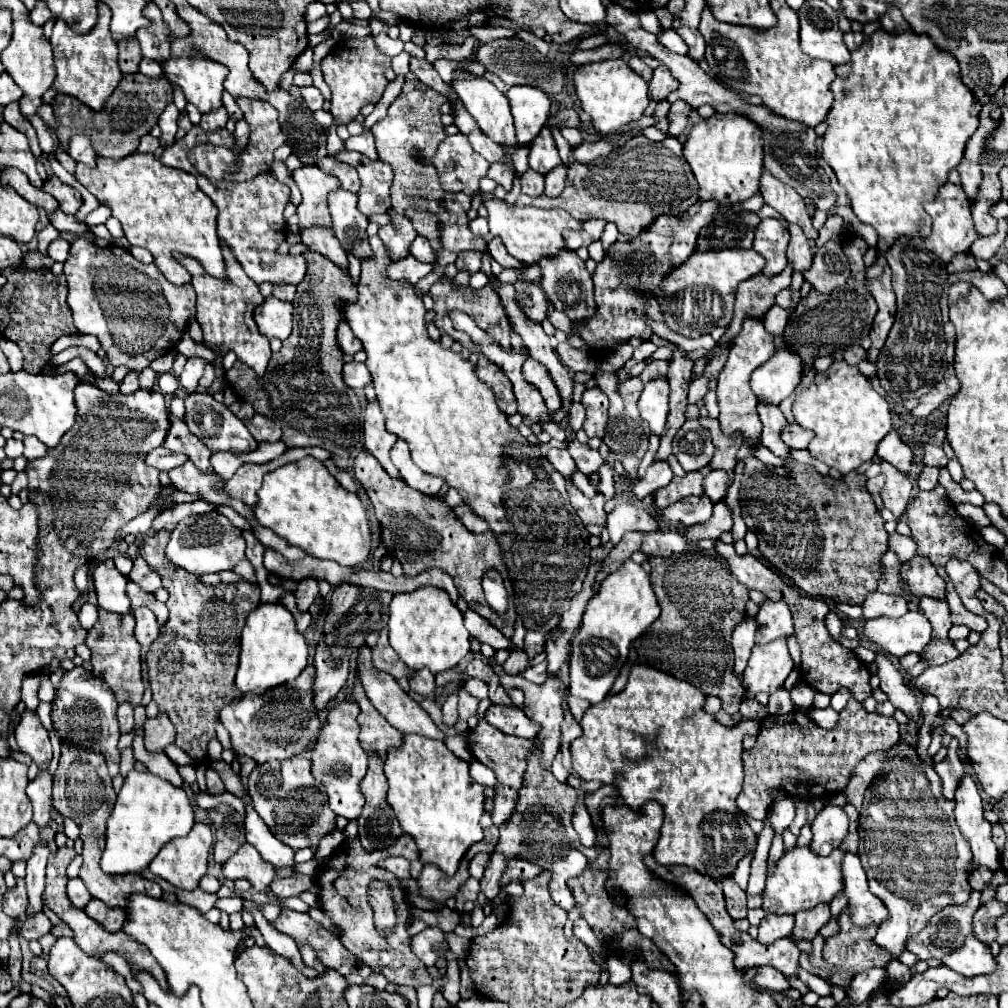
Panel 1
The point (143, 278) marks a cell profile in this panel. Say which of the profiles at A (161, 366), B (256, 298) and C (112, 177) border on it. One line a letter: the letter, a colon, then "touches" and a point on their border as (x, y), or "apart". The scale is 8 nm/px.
A: touches (161, 356)
B: touches (196, 298)
C: touches (166, 277)

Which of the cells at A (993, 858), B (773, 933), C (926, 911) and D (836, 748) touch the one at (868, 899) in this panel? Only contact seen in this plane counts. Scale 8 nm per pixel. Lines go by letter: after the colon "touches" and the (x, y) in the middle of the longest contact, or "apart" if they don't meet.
A: apart
B: apart
C: touches (871, 890)
D: apart

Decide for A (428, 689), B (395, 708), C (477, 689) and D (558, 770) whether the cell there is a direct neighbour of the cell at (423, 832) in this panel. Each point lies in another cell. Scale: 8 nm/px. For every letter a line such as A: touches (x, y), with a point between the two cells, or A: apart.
A: apart
B: touches (423, 735)
C: apart
D: apart

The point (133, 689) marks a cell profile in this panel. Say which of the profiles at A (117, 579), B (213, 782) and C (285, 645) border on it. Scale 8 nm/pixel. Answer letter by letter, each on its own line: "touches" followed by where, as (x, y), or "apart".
A: touches (114, 612)
B: apart
C: apart

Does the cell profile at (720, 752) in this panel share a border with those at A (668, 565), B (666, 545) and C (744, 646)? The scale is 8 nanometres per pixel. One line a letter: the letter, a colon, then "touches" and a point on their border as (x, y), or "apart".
A: touches (674, 677)
B: apart
C: apart

